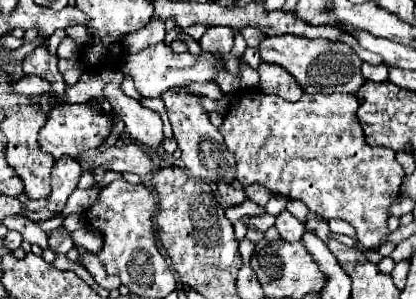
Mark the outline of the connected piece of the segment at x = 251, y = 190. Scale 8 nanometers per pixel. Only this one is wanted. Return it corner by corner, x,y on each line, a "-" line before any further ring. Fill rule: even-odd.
258,184
248,186
244,192
246,192
246,196
248,196
252,202
256,202
258,206
266,206
266,202
268,202
268,198
270,198
270,192
268,192
266,188
258,186

